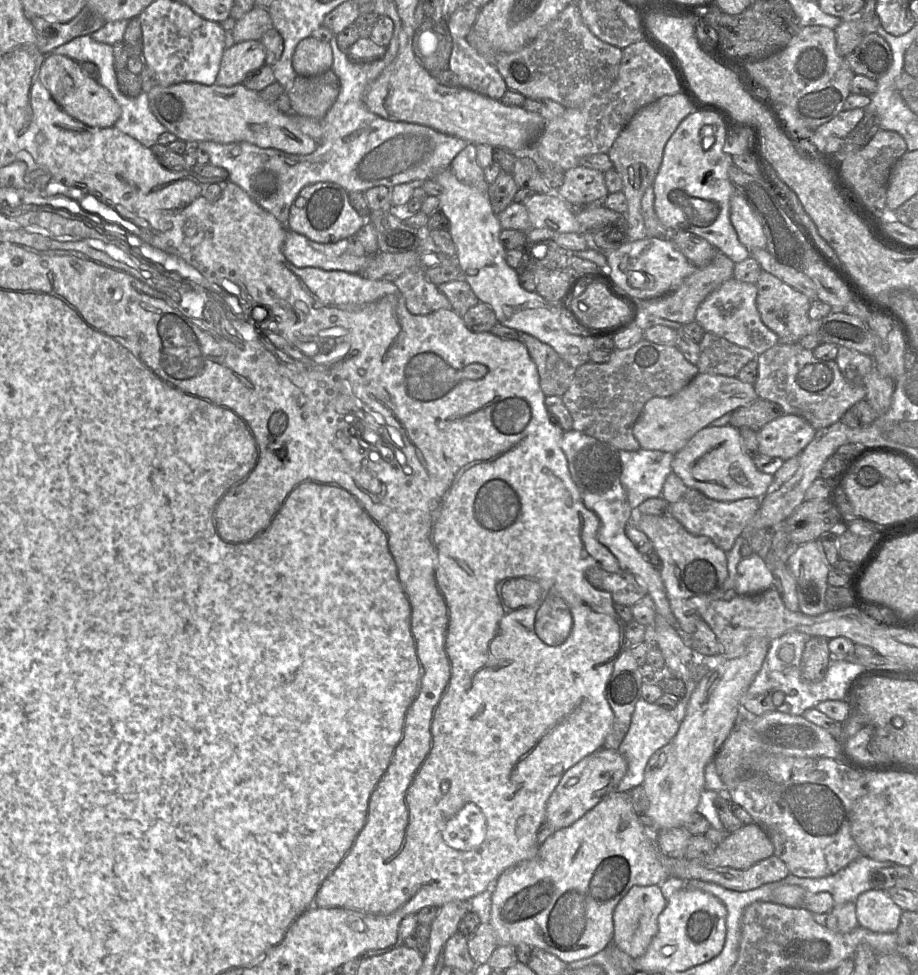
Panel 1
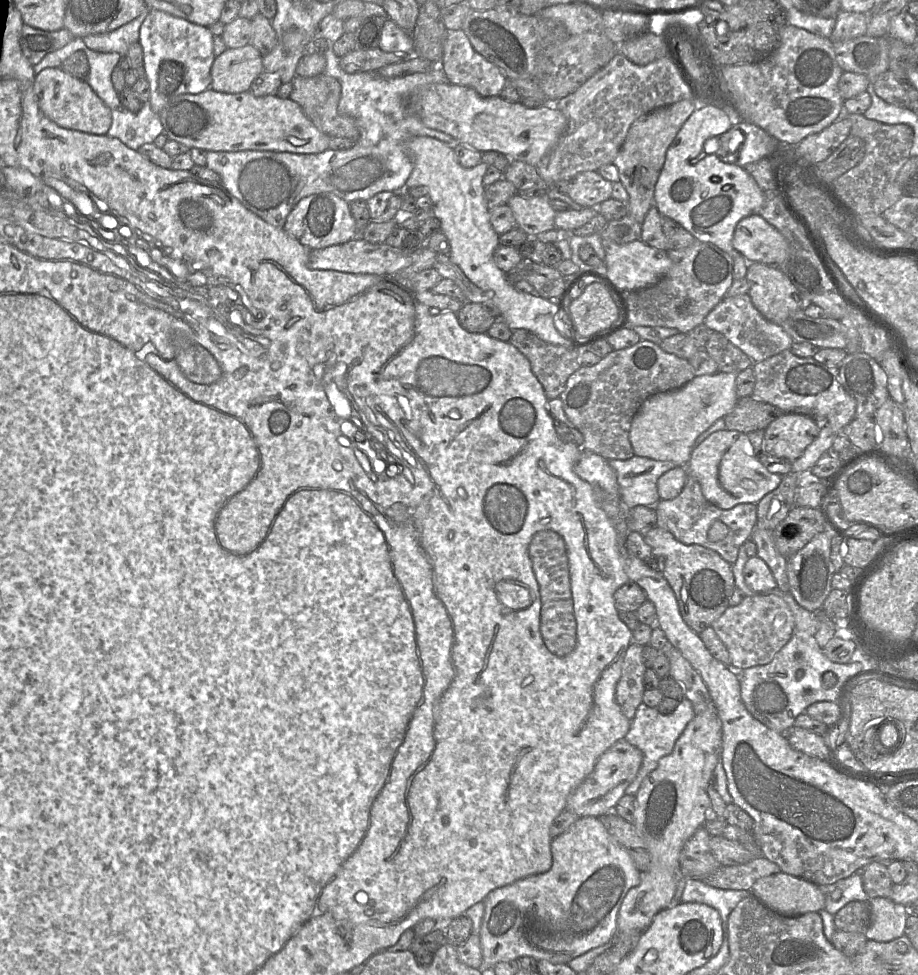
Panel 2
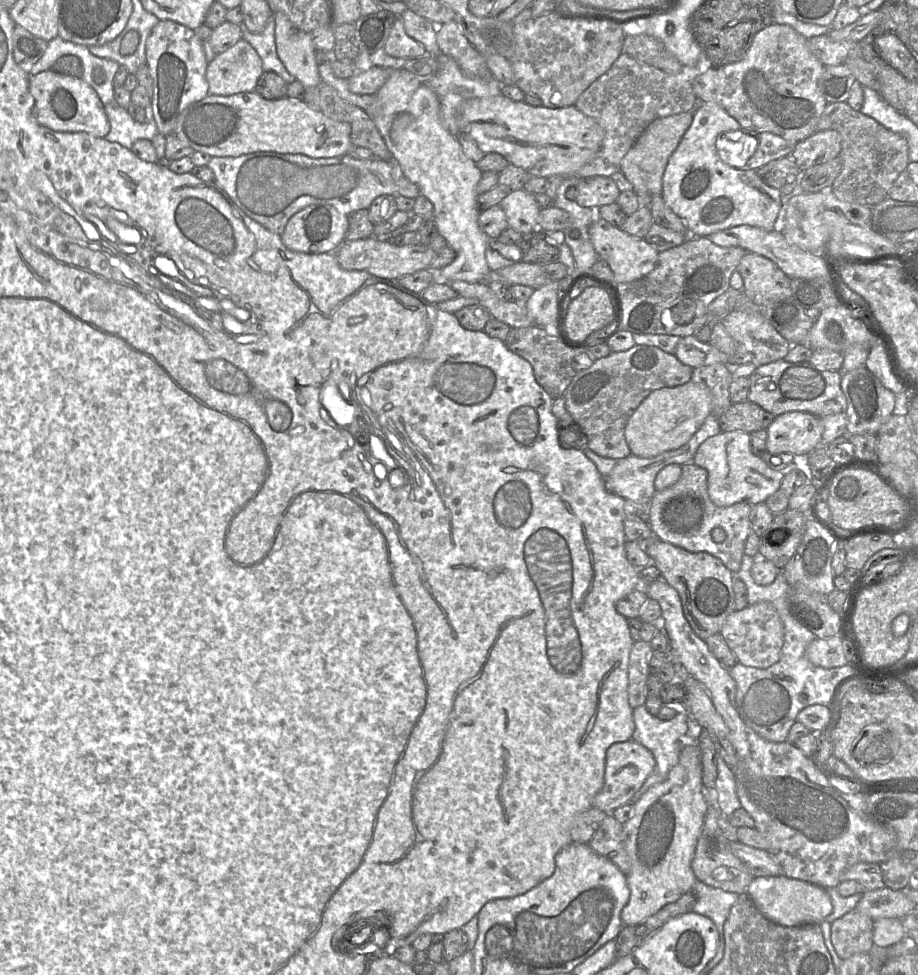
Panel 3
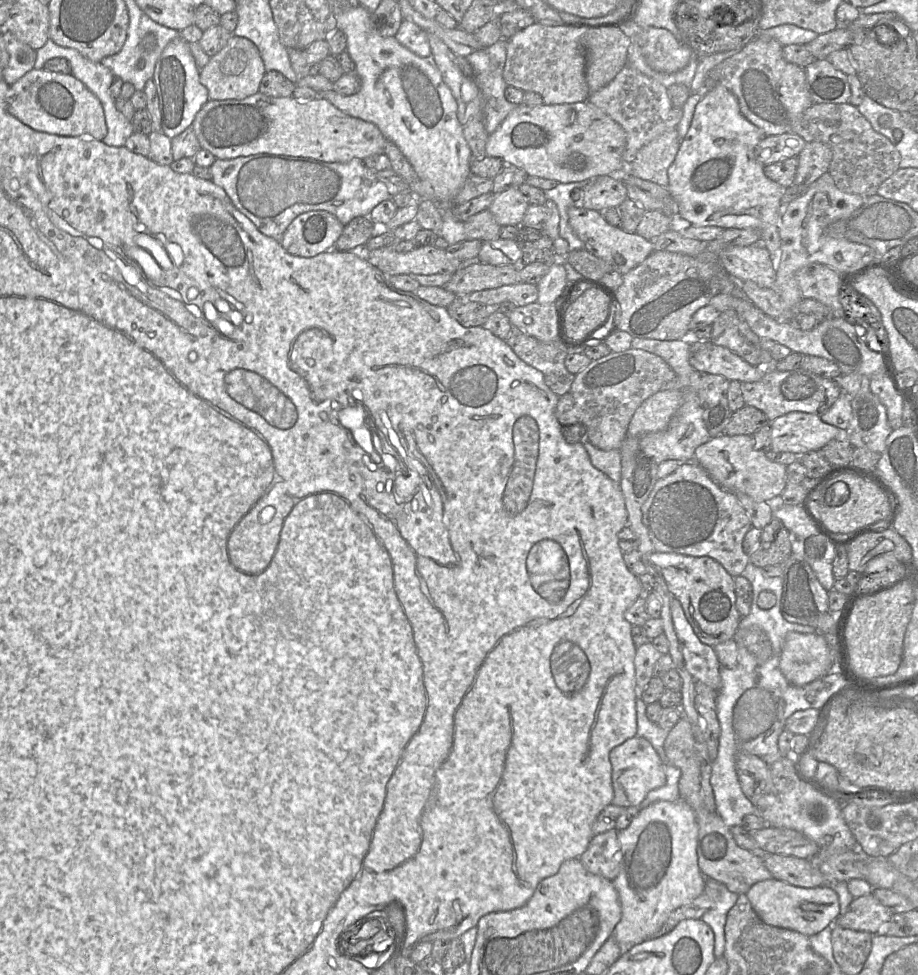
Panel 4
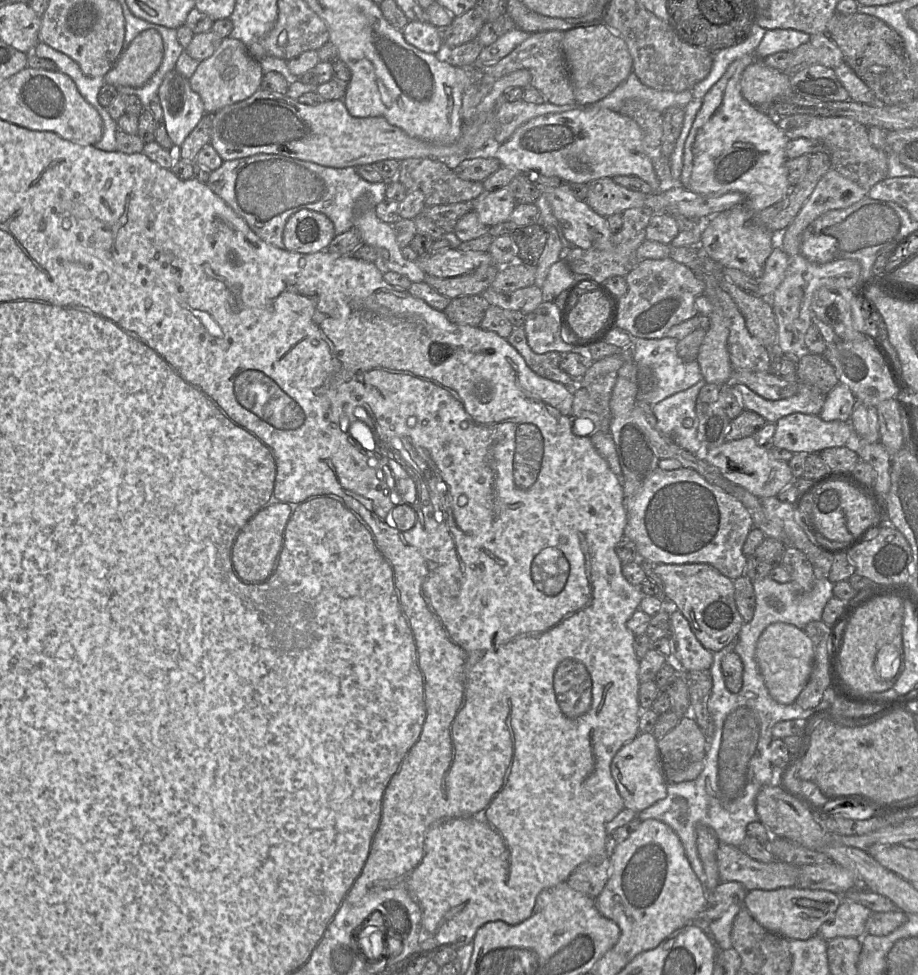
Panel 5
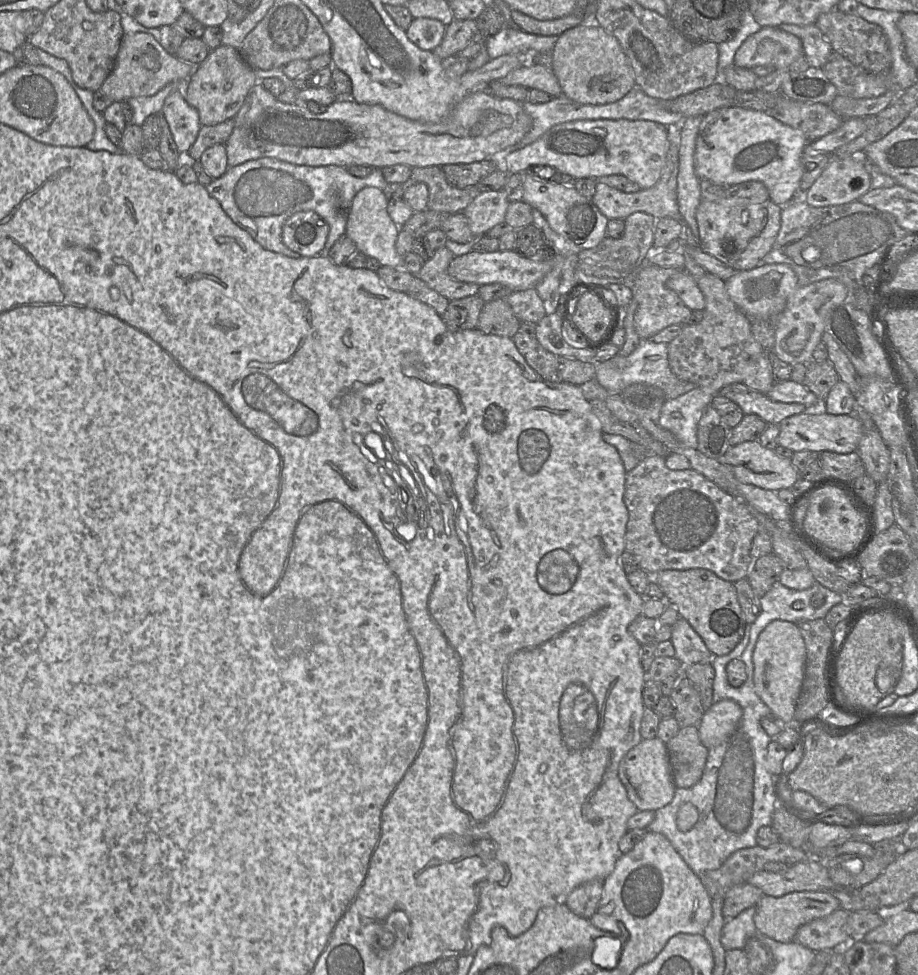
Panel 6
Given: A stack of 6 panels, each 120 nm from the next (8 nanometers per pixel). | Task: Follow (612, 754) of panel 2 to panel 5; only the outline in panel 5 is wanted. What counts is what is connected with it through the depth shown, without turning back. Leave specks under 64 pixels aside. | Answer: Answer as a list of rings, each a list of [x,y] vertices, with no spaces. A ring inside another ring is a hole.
[[[639,733],[622,746],[613,757],[610,768],[624,808],[639,813],[667,796],[668,781],[660,759],[658,740],[653,733]]]

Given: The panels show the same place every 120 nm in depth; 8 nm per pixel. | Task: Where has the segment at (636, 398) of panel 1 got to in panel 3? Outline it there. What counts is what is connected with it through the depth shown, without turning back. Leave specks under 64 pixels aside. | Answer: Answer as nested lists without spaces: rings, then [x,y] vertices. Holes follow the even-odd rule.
[[[634,345],[626,351],[611,351],[608,356],[595,360],[589,368],[576,372],[563,394],[565,408],[586,435],[587,448],[601,457],[619,460],[631,454],[625,441],[625,427],[640,403],[654,390],[689,382],[692,371],[693,368],[682,364],[673,354],[655,346]]]

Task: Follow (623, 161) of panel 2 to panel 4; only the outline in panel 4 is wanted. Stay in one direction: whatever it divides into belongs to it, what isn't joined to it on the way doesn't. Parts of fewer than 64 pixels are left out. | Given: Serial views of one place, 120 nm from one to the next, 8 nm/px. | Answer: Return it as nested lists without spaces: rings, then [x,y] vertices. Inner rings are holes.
[[[676,128],[665,131],[638,151],[630,165],[630,174],[667,188],[668,169],[677,155],[680,144],[681,139]]]

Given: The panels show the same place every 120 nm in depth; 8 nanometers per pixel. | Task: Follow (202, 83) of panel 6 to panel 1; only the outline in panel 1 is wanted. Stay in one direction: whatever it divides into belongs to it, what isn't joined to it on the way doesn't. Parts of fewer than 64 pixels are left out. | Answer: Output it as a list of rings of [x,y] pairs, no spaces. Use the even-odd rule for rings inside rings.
[[[260,40],[235,43],[222,54],[215,84],[241,84],[249,72],[265,65],[265,58],[266,50]]]

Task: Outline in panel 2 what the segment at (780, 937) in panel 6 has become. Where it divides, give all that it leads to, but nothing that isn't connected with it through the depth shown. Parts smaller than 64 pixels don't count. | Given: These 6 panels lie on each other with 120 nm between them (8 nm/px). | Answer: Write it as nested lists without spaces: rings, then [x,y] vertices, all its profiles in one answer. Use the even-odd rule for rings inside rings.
[[[783,872],[758,879],[751,892],[769,909],[785,917],[825,908],[825,897],[819,886]]]

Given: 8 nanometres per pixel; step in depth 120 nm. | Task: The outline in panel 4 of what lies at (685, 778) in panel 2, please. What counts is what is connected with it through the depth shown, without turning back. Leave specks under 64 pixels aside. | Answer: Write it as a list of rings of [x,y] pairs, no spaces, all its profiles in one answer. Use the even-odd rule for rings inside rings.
[[[681,798],[647,806],[617,835],[621,868],[612,882],[622,911],[612,936],[623,953],[654,938],[674,910],[701,895],[706,887],[706,877],[698,868],[696,817],[692,808]]]

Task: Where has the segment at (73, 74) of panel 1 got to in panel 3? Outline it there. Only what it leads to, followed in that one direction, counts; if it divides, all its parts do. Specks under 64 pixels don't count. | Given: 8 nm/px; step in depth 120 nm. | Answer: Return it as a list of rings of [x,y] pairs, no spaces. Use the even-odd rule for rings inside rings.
[[[51,70],[29,77],[29,91],[34,99],[34,116],[43,126],[58,132],[86,132],[103,138],[110,123],[97,92],[82,78]]]

